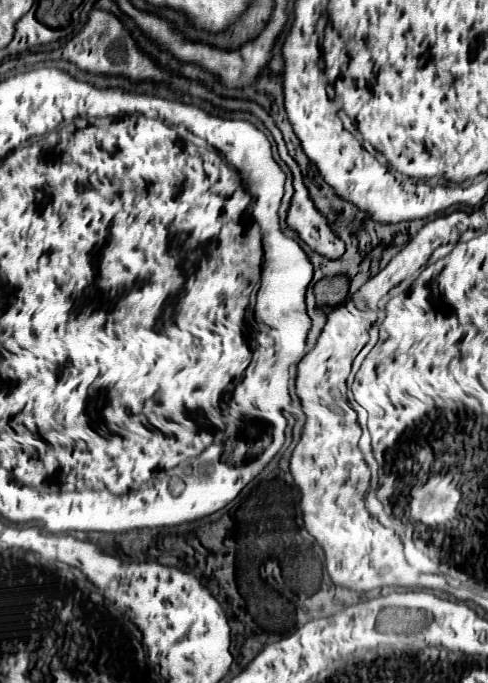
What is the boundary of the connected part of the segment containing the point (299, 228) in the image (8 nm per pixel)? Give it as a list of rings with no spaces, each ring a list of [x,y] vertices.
[[[277,133],[277,135],[273,135],[273,137],[275,137],[275,141],[277,141],[281,159],[289,165],[289,169],[291,169],[291,173],[293,173],[293,187],[295,187],[295,193],[293,193],[291,209],[289,209],[289,215],[287,215],[289,227],[295,229],[295,231],[299,233],[299,237],[301,237],[315,253],[319,253],[319,255],[323,255],[323,257],[327,257],[327,259],[339,259],[339,257],[345,253],[345,243],[343,243],[343,239],[333,231],[333,227],[329,225],[329,221],[325,219],[325,215],[315,207],[315,203],[313,203],[313,199],[311,199],[311,195],[309,195],[305,183],[303,183],[303,175],[301,175],[299,165],[297,165],[295,159],[287,153],[287,145],[285,145],[285,141],[283,141],[283,135]]]

